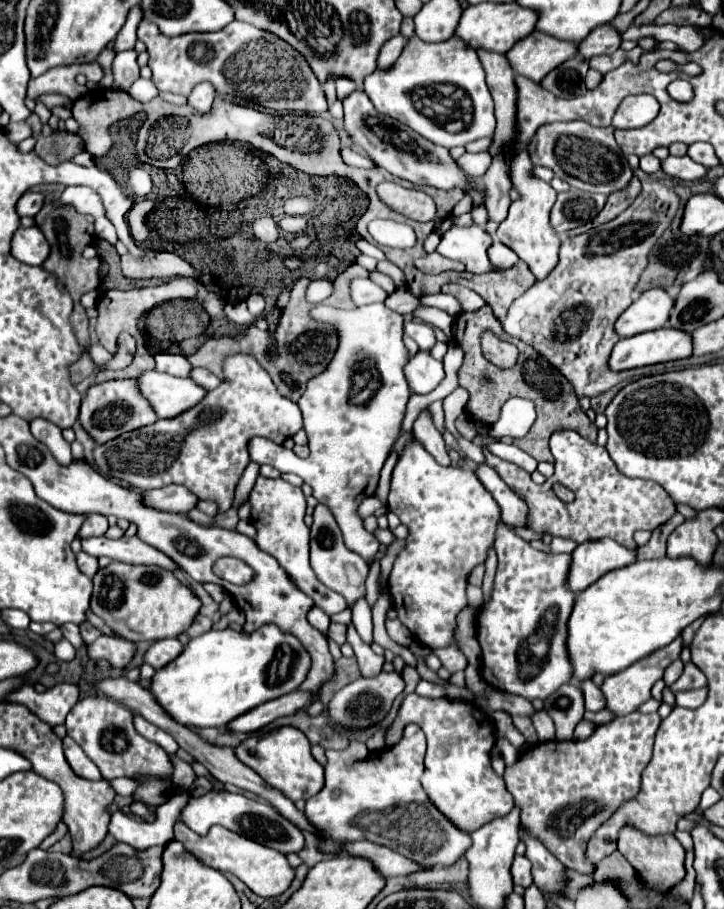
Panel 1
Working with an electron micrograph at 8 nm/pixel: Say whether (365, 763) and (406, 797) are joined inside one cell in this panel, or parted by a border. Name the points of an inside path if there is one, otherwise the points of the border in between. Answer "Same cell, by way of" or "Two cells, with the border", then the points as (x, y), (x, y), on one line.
Same cell, by way of (388, 776)

